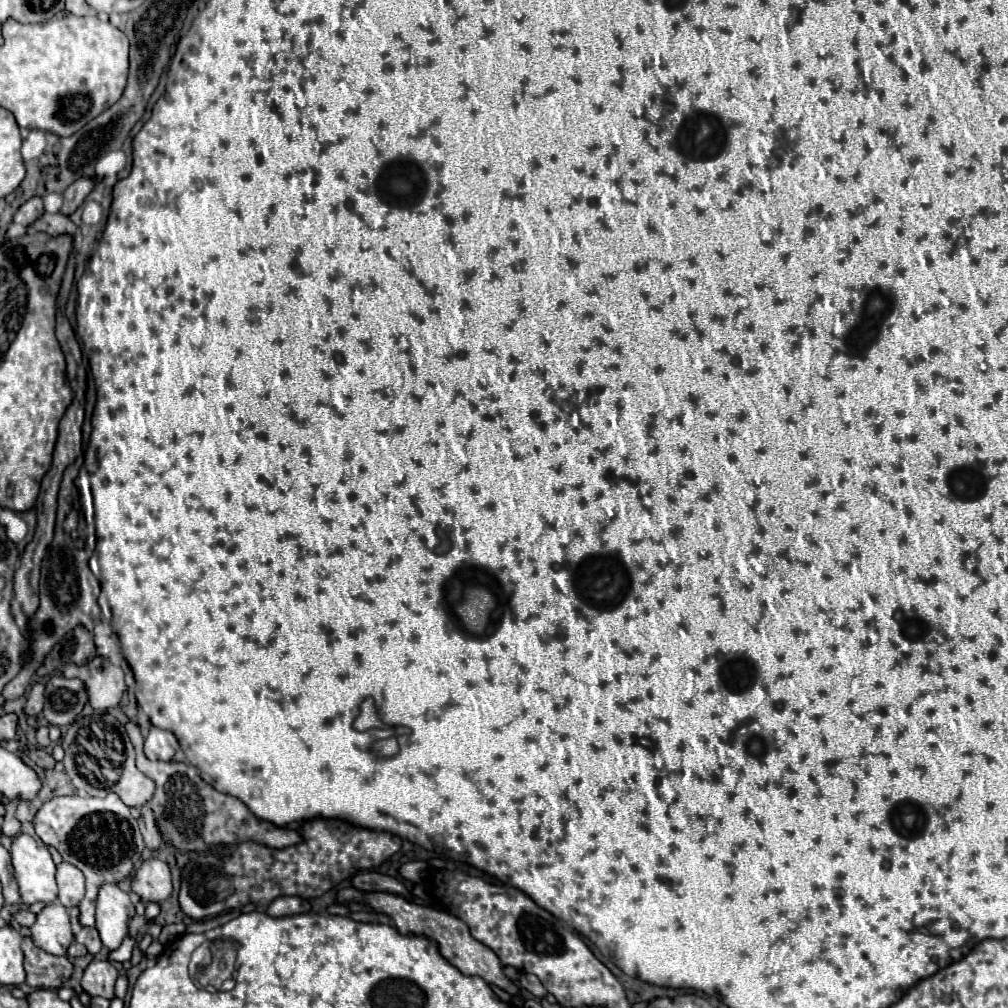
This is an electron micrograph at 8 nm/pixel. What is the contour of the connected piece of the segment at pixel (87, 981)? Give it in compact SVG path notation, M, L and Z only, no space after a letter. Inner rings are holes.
M93 960L81 978L81 986L87 994L91 996L103 996L107 1000L111 1000L113 994L113 986L117 980L119 972L115 970L115 966L107 960Z

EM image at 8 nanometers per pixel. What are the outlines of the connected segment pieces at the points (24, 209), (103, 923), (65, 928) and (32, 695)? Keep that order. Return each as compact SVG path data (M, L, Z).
M33 196L33 198L29 198L25 204L19 206L19 210L15 212L13 222L23 224L23 226L29 226L29 224L35 222L41 214L43 214L43 200L41 200L39 196Z
M103 884L97 894L97 930L103 946L117 950L127 936L127 924L135 916L131 896L117 884Z
M59 902L47 904L37 914L37 922L31 926L31 938L41 950L55 956L65 956L69 944L73 942L71 922L65 906Z
M37 682L31 688L31 692L27 696L27 704L25 704L25 714L27 716L35 716L43 710L43 692L45 692L45 686L41 682Z

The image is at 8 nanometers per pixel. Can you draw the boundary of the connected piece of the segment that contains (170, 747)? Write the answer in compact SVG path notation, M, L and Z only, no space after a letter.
M151 728L149 736L145 738L145 756L149 760L169 762L179 748L175 735L161 728Z

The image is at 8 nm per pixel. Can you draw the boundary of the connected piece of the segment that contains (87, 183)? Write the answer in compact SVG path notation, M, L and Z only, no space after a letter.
M81 176L79 180L75 180L75 182L63 192L65 202L63 202L61 212L67 214L67 216L73 214L75 208L77 208L79 204L83 204L83 200L85 200L87 194L93 190L93 186L95 186L95 176Z

